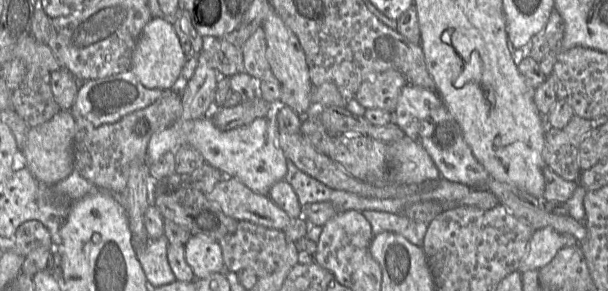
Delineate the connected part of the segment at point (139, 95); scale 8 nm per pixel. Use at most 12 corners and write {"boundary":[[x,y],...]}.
{"boundary":[[129,69],[80,83],[70,109],[94,126],[144,109],[164,91]]}

